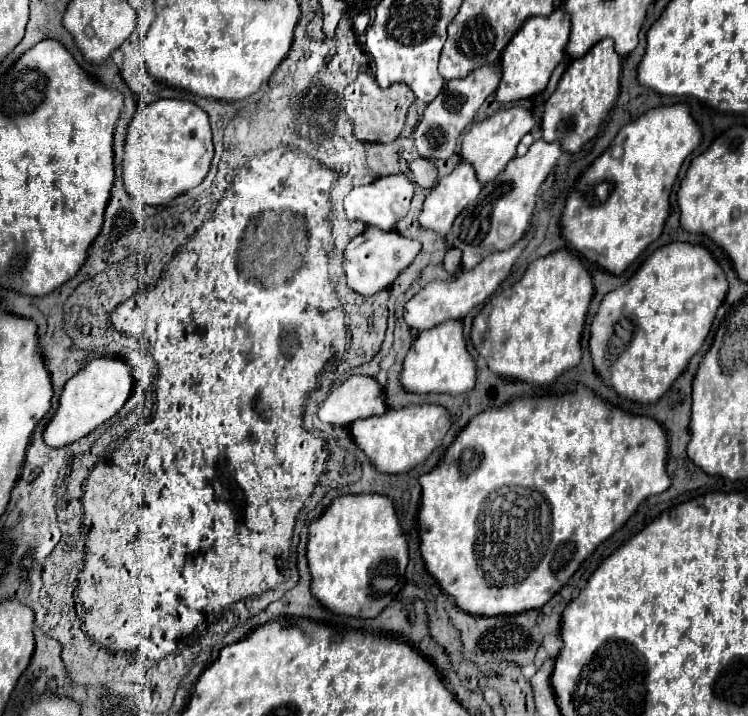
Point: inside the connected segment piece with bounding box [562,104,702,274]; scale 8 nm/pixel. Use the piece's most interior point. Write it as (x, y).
(617, 209)

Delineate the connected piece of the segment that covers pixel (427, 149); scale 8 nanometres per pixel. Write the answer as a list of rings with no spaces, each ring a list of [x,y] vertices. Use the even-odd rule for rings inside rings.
[[[496,62],[494,66],[482,66],[476,72],[472,72],[466,78],[460,80],[448,80],[442,88],[442,92],[434,98],[434,102],[430,102],[420,118],[420,124],[414,130],[414,142],[418,148],[418,154],[422,158],[428,160],[440,160],[440,158],[450,158],[454,154],[456,142],[460,138],[460,134],[466,130],[466,126],[474,120],[478,108],[482,106],[482,102],[496,92],[498,84],[500,84],[500,70],[502,64]]]

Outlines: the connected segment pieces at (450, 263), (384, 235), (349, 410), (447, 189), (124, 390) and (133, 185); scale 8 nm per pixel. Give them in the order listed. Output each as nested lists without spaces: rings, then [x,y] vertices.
[[[450,248],[444,256],[444,268],[448,274],[456,274],[460,270],[460,256],[462,252],[458,248]]]
[[[368,226],[360,236],[352,238],[344,252],[344,274],[348,288],[360,296],[374,296],[394,284],[404,268],[408,268],[420,252],[420,242],[398,234],[396,230],[384,232],[380,228]]]
[[[350,376],[344,380],[338,388],[334,388],[326,400],[318,408],[318,418],[326,424],[336,424],[336,426],[350,426],[358,418],[368,418],[368,416],[382,416],[388,410],[382,386],[370,378],[370,376]]]
[[[462,160],[448,176],[438,180],[430,196],[424,200],[420,226],[446,236],[456,216],[470,202],[478,198],[480,190],[482,190],[482,184],[478,182],[472,164]]]
[[[118,358],[90,360],[78,374],[74,374],[66,382],[64,392],[60,396],[60,406],[44,430],[44,442],[48,446],[60,448],[90,434],[94,428],[110,420],[124,406],[130,392],[132,392],[132,372],[124,360]]]
[[[156,100],[144,106],[126,128],[122,158],[124,188],[138,206],[168,204],[206,178],[212,156],[208,114],[190,100]]]

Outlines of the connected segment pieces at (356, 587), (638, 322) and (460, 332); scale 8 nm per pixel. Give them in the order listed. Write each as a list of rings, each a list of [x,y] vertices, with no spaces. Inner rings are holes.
[[[346,494],[336,498],[326,512],[310,524],[306,554],[312,574],[312,594],[334,614],[376,618],[406,584],[408,540],[400,528],[394,500],[382,494]]]
[[[672,242],[658,248],[652,256],[646,258],[646,262],[624,286],[604,296],[600,310],[592,322],[590,336],[590,352],[596,372],[620,396],[642,404],[656,402],[686,370],[690,358],[702,348],[712,320],[716,318],[716,312],[726,298],[726,292],[726,274],[708,248],[690,242]]]
[[[446,320],[430,328],[430,332],[420,332],[404,360],[404,370],[400,376],[402,386],[408,392],[418,394],[424,392],[462,394],[474,388],[474,380],[476,380],[476,364],[466,348],[464,326],[460,320]]]

